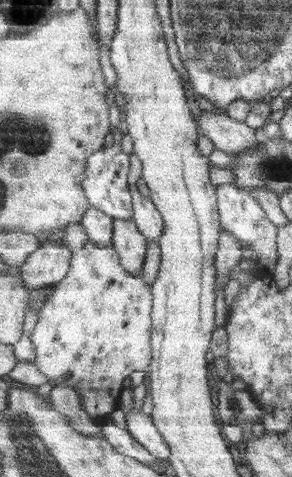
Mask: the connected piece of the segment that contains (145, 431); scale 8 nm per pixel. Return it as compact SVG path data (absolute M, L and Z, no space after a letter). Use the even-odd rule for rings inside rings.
M137 410L125 413L126 428L132 436L141 442L155 457L168 460L172 456L172 449L153 421L152 414Z

